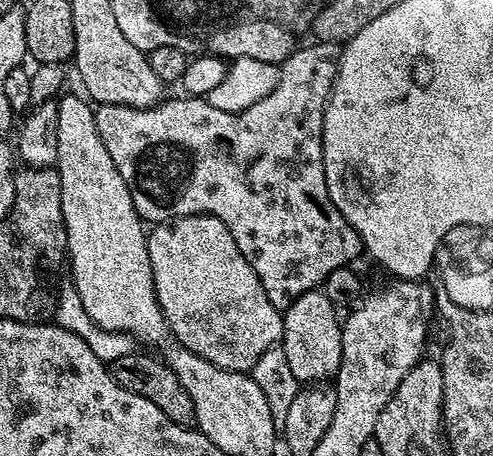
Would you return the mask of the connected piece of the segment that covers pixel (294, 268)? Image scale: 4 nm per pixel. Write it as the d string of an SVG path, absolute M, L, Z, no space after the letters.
M311 41L308 47L296 46L295 52L279 67L279 80L269 93L269 97L261 97L257 105L249 105L244 111L226 111L213 109L203 97L182 97L183 99L164 98L153 107L130 107L129 105L109 105L100 103L95 107L95 124L97 133L101 133L101 141L105 141L105 149L109 149L109 157L113 157L113 165L117 165L117 173L121 173L121 181L129 189L133 197L133 205L137 209L140 219L148 224L165 223L181 215L212 215L217 217L233 233L233 241L237 241L237 249L253 265L253 273L261 281L269 301L280 309L285 309L297 297L305 293L322 288L323 283L333 273L333 269L354 264L355 258L363 251L363 242L359 234L341 217L337 205L333 205L333 197L329 197L329 185L325 185L325 165L323 164L323 122L327 99L331 96L331 86L335 83L335 76L339 73L340 48L333 43Z

